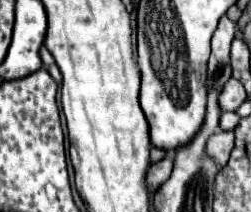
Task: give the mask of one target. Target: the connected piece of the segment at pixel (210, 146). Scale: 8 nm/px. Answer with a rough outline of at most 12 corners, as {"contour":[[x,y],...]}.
{"contour":[[219,131],[207,143],[207,155],[217,165],[229,161],[233,133]]}

